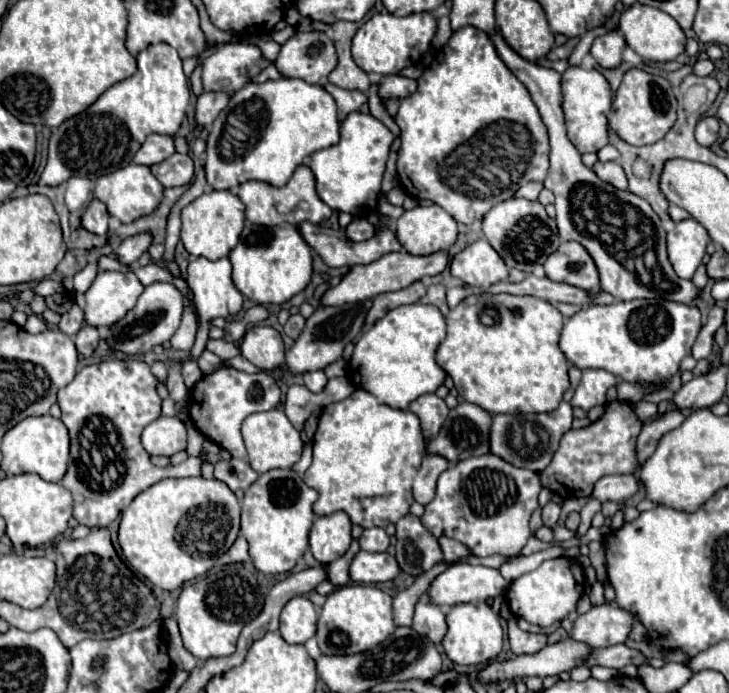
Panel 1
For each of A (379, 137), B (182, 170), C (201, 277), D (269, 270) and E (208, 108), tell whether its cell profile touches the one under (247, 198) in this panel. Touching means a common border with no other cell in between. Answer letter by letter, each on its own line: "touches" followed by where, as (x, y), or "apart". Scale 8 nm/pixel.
A: touches (315, 188)
B: apart
C: apart
D: touches (270, 225)
E: apart

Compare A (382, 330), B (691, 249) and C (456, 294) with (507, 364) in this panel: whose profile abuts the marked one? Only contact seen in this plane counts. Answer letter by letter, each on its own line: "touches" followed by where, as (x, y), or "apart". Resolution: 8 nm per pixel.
A: touches (439, 345)
B: apart
C: touches (459, 302)

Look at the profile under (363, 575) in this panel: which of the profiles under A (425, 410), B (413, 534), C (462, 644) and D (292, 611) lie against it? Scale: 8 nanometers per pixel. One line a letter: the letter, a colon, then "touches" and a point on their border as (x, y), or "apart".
A: apart
B: touches (397, 561)
C: apart
D: apart

